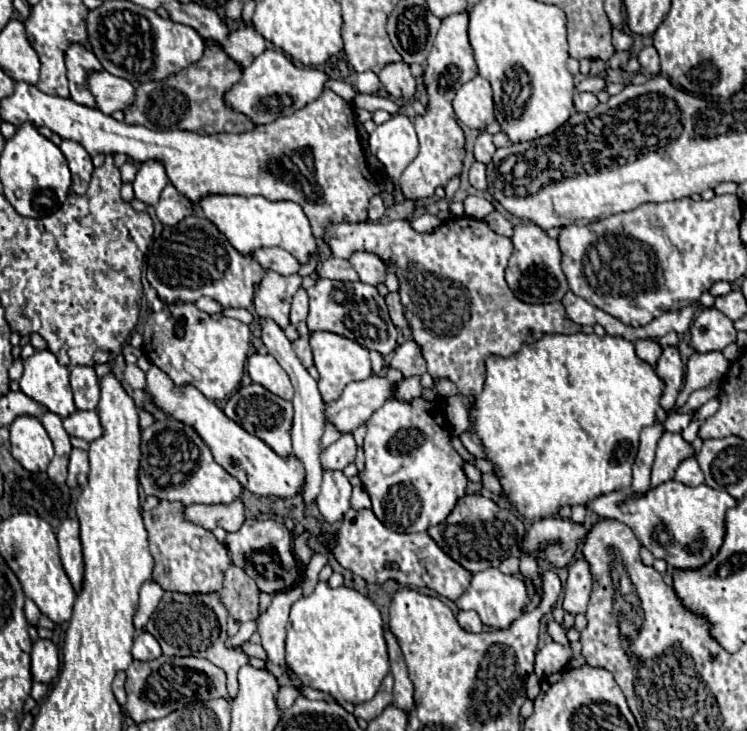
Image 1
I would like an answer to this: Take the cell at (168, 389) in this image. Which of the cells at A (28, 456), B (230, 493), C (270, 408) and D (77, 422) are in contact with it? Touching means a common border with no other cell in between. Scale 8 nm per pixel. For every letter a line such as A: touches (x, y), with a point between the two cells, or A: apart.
A: apart
B: touches (209, 448)
C: touches (253, 434)
D: apart

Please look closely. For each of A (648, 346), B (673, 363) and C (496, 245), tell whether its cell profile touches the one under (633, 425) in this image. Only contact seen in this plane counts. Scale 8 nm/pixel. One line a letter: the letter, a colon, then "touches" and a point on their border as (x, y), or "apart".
A: touches (642, 358)
B: touches (664, 387)
C: touches (515, 354)

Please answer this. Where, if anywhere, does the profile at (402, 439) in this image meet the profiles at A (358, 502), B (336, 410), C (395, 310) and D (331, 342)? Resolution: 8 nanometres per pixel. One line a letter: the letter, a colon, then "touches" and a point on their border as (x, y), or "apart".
A: touches (368, 495)
B: touches (375, 410)
C: apart
D: apart

